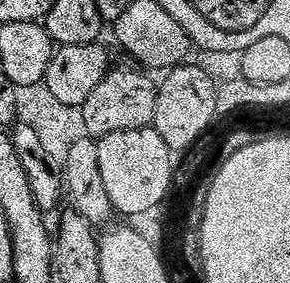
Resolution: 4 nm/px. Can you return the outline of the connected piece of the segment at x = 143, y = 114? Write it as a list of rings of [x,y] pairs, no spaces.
[[[112,69],[108,71],[107,76],[101,81],[101,85],[97,85],[97,89],[93,89],[93,93],[89,93],[89,101],[85,101],[85,105],[81,109],[88,136],[100,140],[109,133],[136,131],[154,124],[157,113],[157,97],[159,96],[156,80],[151,80],[154,78],[142,70],[134,70]]]

